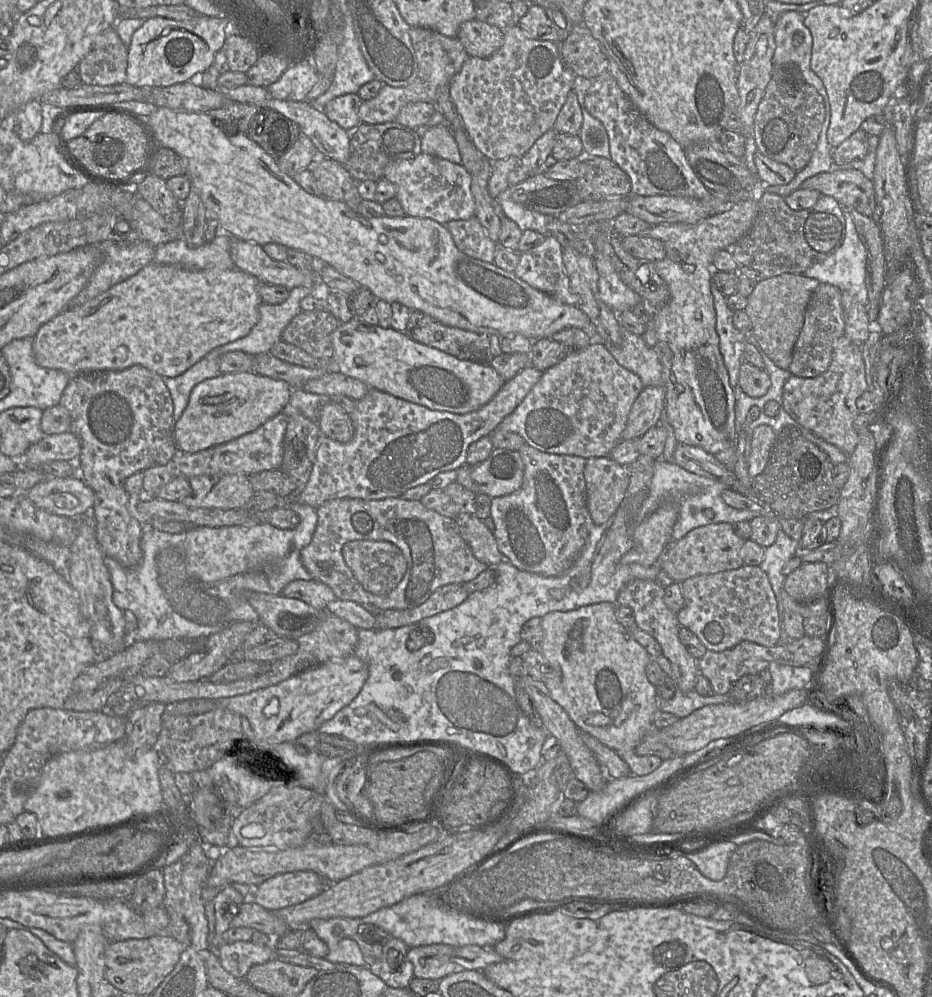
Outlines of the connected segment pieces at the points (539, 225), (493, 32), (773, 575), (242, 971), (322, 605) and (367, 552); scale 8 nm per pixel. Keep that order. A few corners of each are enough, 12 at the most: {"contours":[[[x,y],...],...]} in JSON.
{"contours":[[[510,187],[496,200],[521,231],[549,235],[545,215],[516,203]],[[472,19],[456,36],[468,56],[488,58],[503,31]],[[780,528],[758,566],[766,573],[783,615],[784,565],[800,542]],[[223,944],[216,953],[227,972],[244,979],[274,958],[274,945]],[[315,579],[294,580],[280,595],[325,609],[337,599]],[[387,541],[348,542],[342,555],[364,589],[390,593],[407,570]]]}

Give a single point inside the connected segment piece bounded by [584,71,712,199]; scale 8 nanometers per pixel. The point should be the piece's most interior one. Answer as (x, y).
(655, 162)

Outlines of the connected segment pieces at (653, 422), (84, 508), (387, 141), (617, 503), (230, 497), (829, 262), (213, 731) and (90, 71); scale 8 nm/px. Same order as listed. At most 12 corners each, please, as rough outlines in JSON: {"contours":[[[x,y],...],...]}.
{"contours":[[[664,385],[644,387],[621,441],[638,439],[665,415]],[[47,477],[26,493],[58,516],[90,514],[93,490],[79,477]],[[361,123],[344,168],[356,182],[421,154],[415,129]],[[588,458],[590,516],[602,525],[625,502],[629,465]],[[245,475],[195,476],[190,508],[238,509],[255,495]],[[844,211],[839,248],[801,275],[867,307],[867,251]],[[192,715],[193,737],[161,729],[153,749],[172,773],[209,769],[243,740],[242,716]],[[114,25],[77,71],[84,84],[126,83],[128,47]]]}

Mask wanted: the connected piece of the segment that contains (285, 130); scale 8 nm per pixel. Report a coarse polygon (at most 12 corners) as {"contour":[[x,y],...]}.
{"contour":[[259,108],[247,136],[275,160],[301,134],[297,123]]}

